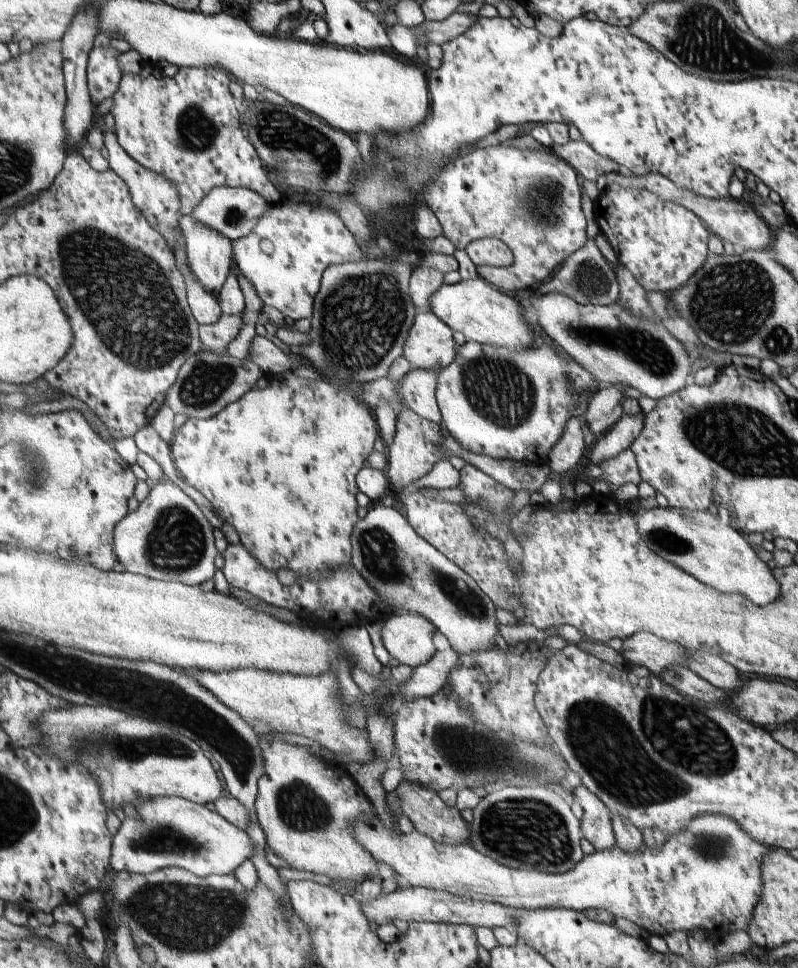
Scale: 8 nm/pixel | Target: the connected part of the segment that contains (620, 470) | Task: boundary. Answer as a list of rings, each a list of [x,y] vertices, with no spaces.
[[[623,450],[618,456],[607,459],[600,464],[604,472],[603,479],[609,484],[612,493],[626,482],[633,482],[638,486],[642,478],[635,454],[630,450]]]

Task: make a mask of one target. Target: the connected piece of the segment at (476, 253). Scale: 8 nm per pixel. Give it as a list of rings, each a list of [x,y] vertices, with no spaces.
[[[492,237],[473,240],[465,251],[477,267],[506,268],[512,266],[515,259],[512,249],[503,240]]]

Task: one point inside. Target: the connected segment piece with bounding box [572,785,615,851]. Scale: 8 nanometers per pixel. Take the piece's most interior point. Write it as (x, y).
(597, 826)

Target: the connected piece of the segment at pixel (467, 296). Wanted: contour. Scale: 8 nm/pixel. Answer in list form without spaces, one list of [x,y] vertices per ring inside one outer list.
[[[482,276],[475,280],[462,280],[454,284],[443,284],[430,297],[430,310],[437,314],[450,328],[462,332],[466,341],[501,346],[523,351],[533,345],[534,334],[530,322],[524,316],[522,304],[496,290]]]

